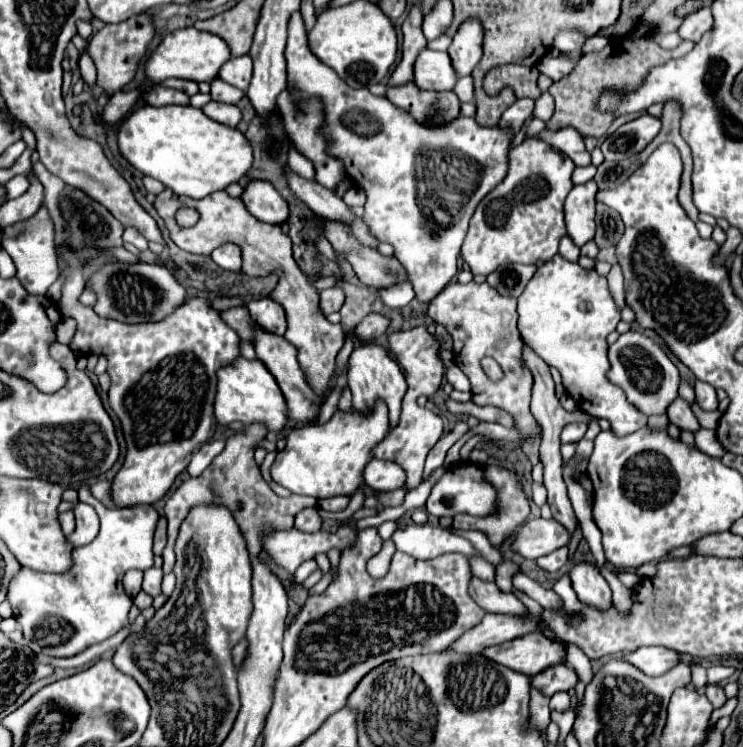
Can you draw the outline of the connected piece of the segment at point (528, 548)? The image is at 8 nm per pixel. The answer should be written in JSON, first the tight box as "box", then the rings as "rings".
{"box":[510,519,568,559],"rings":[[[530,519],[518,527],[510,549],[526,559],[538,559],[568,545],[568,531],[552,519]]]}

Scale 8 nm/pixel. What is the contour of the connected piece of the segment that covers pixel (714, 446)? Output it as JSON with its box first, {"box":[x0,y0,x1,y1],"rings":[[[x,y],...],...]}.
{"box":[696,429,726,459],"rings":[[[700,429],[700,431],[696,433],[696,447],[698,447],[702,453],[706,453],[706,455],[710,455],[710,457],[716,457],[716,459],[720,459],[720,457],[726,453],[724,447],[718,443],[716,433],[710,431],[710,429]]]}

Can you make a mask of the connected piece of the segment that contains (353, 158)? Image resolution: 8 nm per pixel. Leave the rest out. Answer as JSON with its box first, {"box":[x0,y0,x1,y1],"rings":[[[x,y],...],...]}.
{"box":[284,11,512,305],"rings":[[[300,11],[292,13],[292,19],[288,21],[288,41],[284,55],[288,91],[292,99],[302,103],[310,101],[312,97],[320,97],[324,113],[320,133],[326,139],[326,153],[340,159],[352,185],[358,185],[366,191],[368,199],[364,205],[364,223],[378,241],[390,243],[394,247],[394,257],[406,269],[408,283],[416,293],[416,301],[428,305],[458,271],[456,263],[460,247],[476,205],[506,177],[512,133],[506,133],[498,127],[480,127],[470,117],[448,121],[448,125],[442,125],[442,129],[428,129],[428,125],[412,121],[410,113],[396,109],[396,105],[392,105],[386,97],[376,97],[368,89],[352,89],[350,85],[344,85],[344,81],[340,81],[332,69],[328,69],[310,53]]]}

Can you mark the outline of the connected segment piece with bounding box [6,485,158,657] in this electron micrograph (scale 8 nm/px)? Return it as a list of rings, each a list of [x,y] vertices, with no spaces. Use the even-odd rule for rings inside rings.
[[[82,485],[78,489],[78,499],[82,503],[88,503],[96,509],[100,517],[100,533],[98,537],[84,547],[76,547],[74,551],[74,567],[72,571],[64,575],[50,575],[50,573],[38,573],[28,567],[22,567],[16,577],[12,577],[8,585],[6,599],[12,603],[14,609],[14,619],[22,629],[26,645],[34,653],[42,653],[48,657],[72,657],[86,647],[94,643],[102,643],[108,637],[116,635],[120,629],[128,627],[128,611],[132,607],[132,599],[126,595],[122,587],[122,577],[128,569],[144,569],[152,567],[152,537],[154,537],[154,527],[158,523],[158,513],[154,511],[152,505],[134,505],[132,509],[106,509],[96,497],[90,493],[88,485]]]

